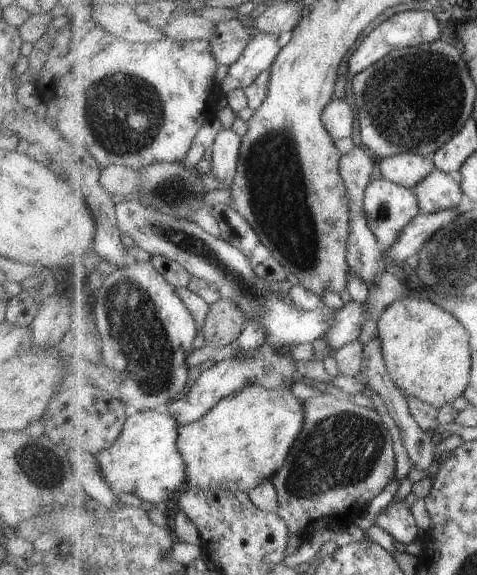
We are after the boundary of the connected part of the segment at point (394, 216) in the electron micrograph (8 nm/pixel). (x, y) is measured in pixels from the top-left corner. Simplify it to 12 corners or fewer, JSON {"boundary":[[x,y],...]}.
{"boundary":[[381,176],[364,207],[385,250],[421,212],[415,188]]}

